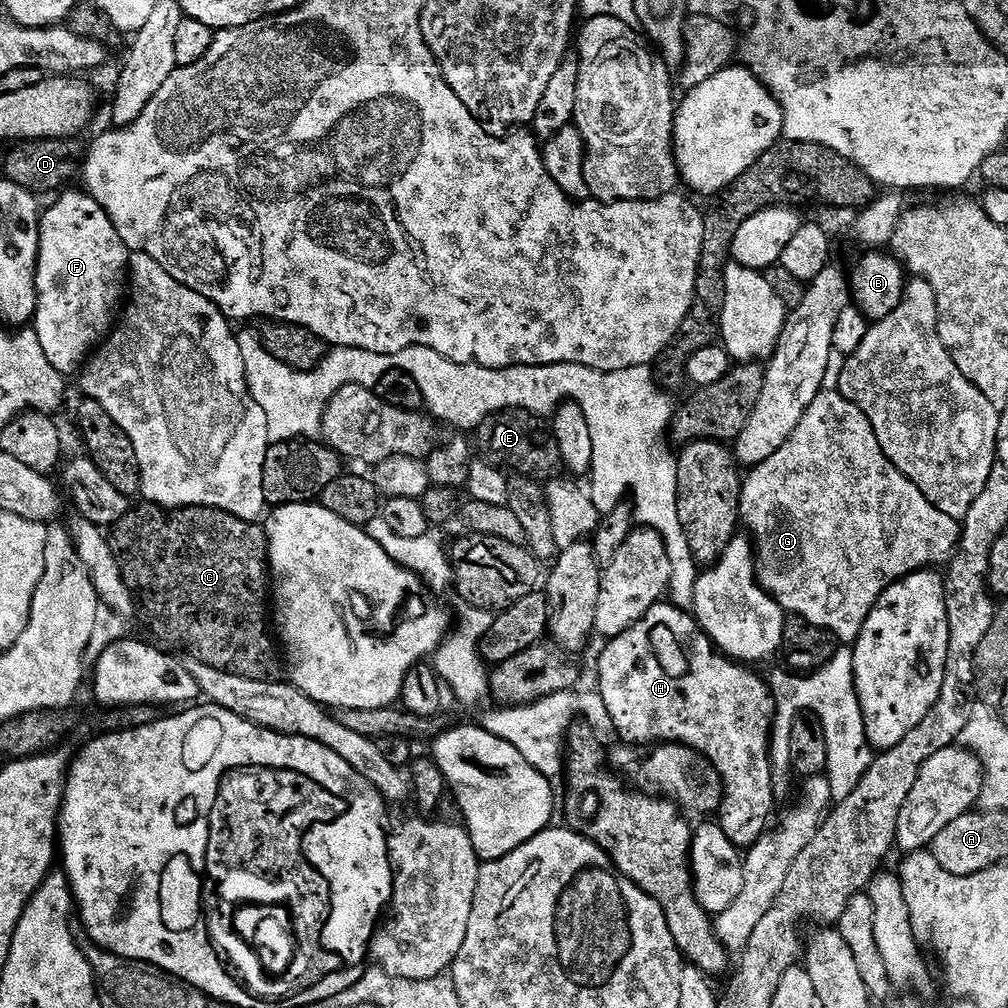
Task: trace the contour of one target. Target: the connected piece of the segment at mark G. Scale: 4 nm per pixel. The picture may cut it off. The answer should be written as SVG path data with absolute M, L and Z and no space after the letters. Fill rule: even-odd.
M838 390L820 392L818 398L814 398L814 402L810 402L806 414L802 414L802 422L798 422L798 426L794 430L794 434L790 434L786 446L782 446L782 450L778 450L778 454L770 454L770 458L766 458L766 462L755 465L749 472L752 473L749 476L747 473L740 485L740 518L743 527L748 527L746 532L754 545L755 573L758 583L765 592L776 597L785 613L801 616L802 619L814 626L822 626L827 632L832 632L841 645L855 645L870 610L874 610L880 595L895 580L902 579L909 572L919 572L929 566L947 565L960 543L961 521L950 518L950 514L942 514L942 510L938 510L938 506L931 504L922 494L922 490L918 490L918 486L914 486L914 482L910 482L910 478L906 478L906 474L902 474L895 468L890 462L890 458L886 458L882 446L878 446L878 438L866 418L866 414L862 414L860 407L847 400Z

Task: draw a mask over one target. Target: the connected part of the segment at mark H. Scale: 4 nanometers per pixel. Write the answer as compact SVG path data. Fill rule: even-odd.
M671 602L656 604L637 624L630 626L630 630L626 630L620 636L611 637L605 644L608 645L605 646L604 653L600 656L600 688L598 688L598 694L610 714L615 735L620 735L624 739L621 741L628 746L641 746L640 744L656 746L661 742L671 742L674 744L684 744L701 757L704 755L713 764L711 767L714 769L715 775L719 779L720 776L724 779L724 797L720 800L720 817L718 817L720 829L724 831L726 838L730 838L730 842L735 848L747 850L754 842L758 842L758 838L769 827L770 821L768 821L768 815L771 814L772 806L774 806L769 747L776 706L772 701L772 695L769 692L769 685L766 683L765 677L755 676L751 672L753 670L751 667L745 666L743 663L737 662L734 659L729 659L728 656L717 650L711 638L703 631L693 613L678 608Z

